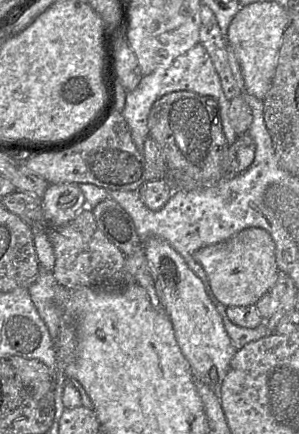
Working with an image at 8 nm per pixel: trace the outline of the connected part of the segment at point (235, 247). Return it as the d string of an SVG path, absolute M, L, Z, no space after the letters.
M251 227L244 229L240 232L238 232L235 236L231 237L230 239L217 243L215 245L209 245L203 248L200 248L194 253L194 259L203 267L207 279L210 283L211 290L216 297L216 299L221 302L224 306L229 307L229 306L250 306L250 305L255 305L257 301L265 294L269 293L272 287L274 286L277 276L278 276L278 268L276 264L276 256L275 256L275 244L270 236L270 234L262 229L262 228L257 228L257 227Z

